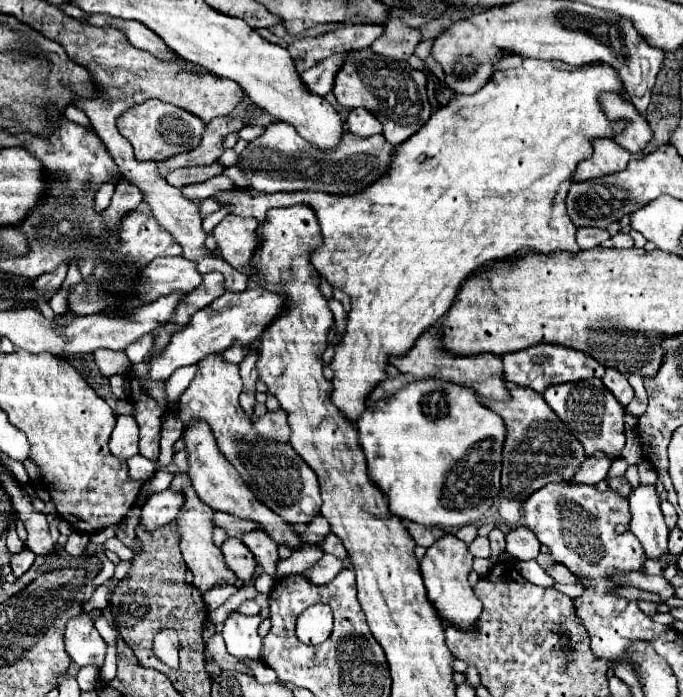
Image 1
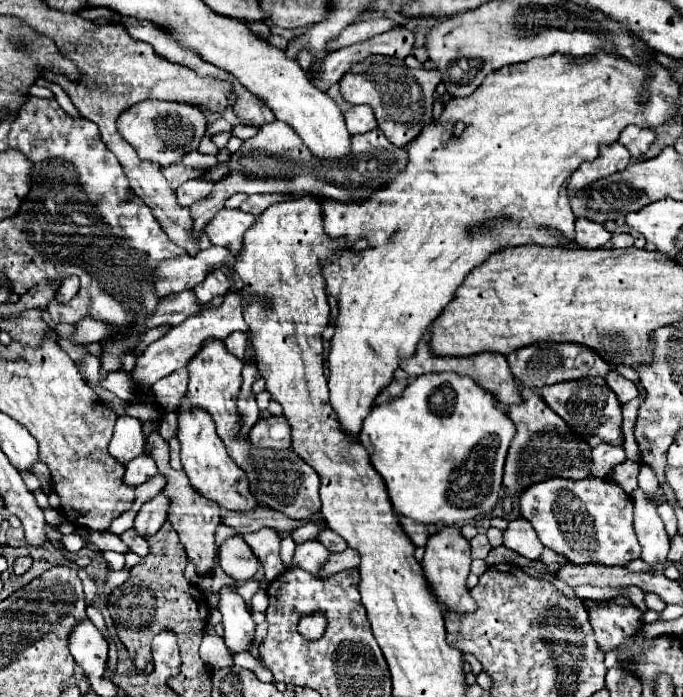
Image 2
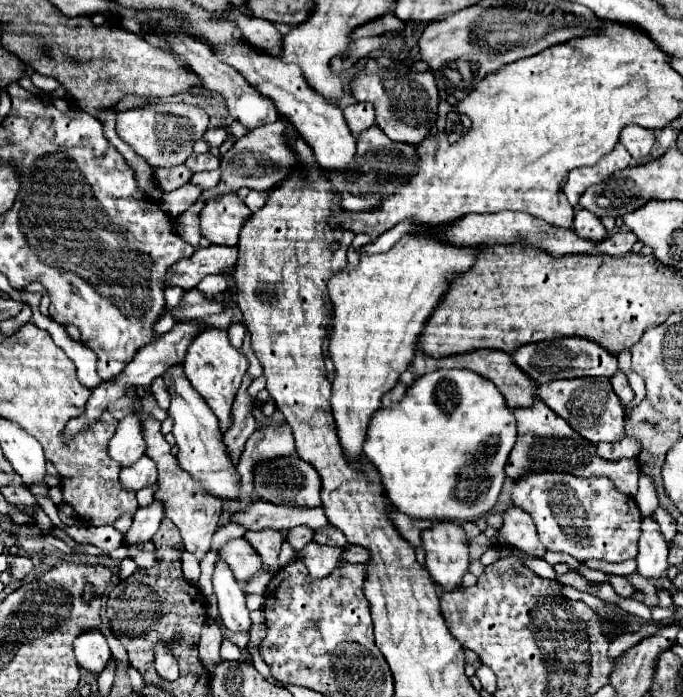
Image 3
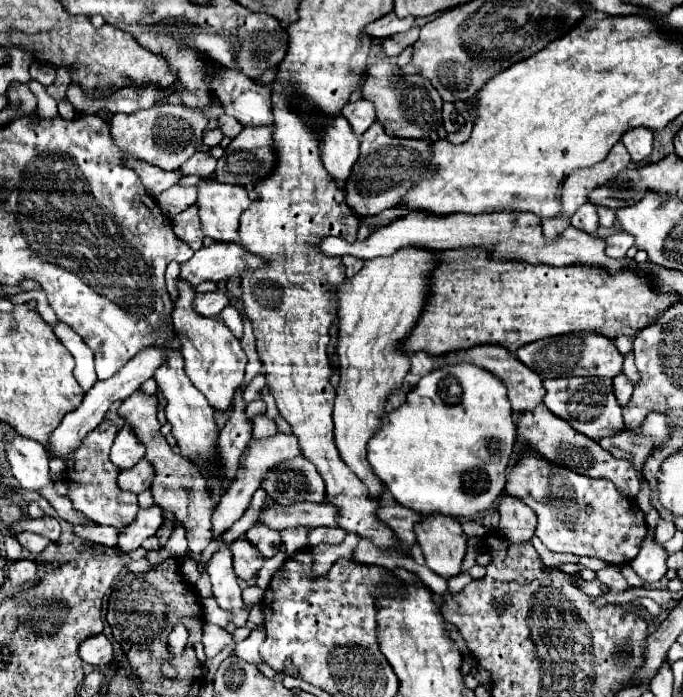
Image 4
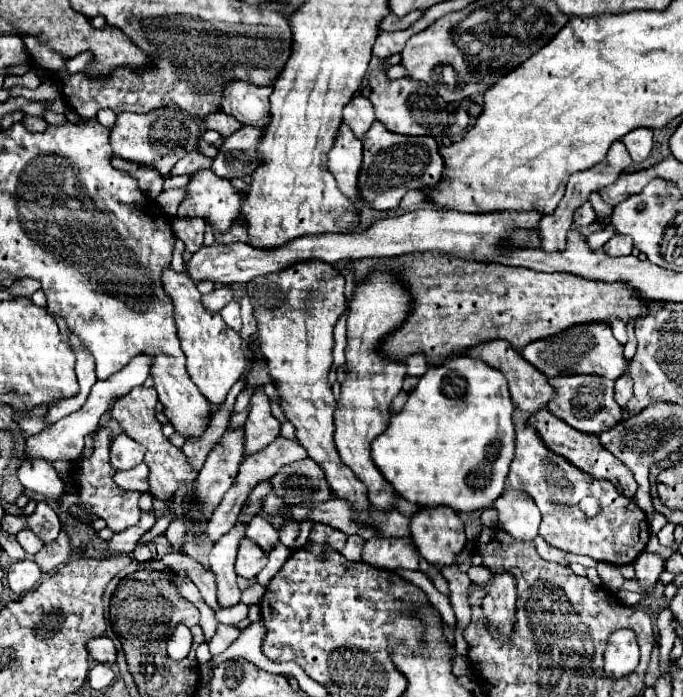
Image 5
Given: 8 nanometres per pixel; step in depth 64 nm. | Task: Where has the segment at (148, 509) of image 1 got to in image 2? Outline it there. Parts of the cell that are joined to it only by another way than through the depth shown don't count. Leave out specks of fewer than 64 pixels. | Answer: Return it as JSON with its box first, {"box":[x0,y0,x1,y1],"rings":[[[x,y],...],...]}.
{"box":[136,496,168,536],"rings":[[[154,496],[150,498],[136,516],[136,532],[140,536],[156,534],[160,526],[168,520],[168,496]]]}

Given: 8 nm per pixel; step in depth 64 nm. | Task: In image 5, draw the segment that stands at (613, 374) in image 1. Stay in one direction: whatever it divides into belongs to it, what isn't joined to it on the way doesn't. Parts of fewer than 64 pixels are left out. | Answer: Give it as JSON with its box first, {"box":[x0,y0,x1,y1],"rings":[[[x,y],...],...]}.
{"box":[614,374,632,406],"rings":[[[622,374],[622,376],[616,380],[614,392],[616,392],[616,402],[618,402],[620,406],[624,406],[624,404],[632,398],[632,378],[630,378],[630,374]]]}

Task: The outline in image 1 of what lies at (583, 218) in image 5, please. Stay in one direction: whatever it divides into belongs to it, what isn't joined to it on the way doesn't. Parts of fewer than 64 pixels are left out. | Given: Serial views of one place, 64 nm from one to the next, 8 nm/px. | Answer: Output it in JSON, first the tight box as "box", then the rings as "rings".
{"box":[576,228,610,250],"rings":[[[580,228],[576,232],[576,242],[578,242],[580,250],[592,250],[608,238],[610,238],[608,230],[602,230],[602,228]]]}

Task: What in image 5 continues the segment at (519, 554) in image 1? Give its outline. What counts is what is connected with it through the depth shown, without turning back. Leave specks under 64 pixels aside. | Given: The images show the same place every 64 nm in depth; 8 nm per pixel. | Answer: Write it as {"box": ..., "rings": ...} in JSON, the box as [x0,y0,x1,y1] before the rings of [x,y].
{"box":[494,490,540,540],"rings":[[[506,490],[496,498],[494,508],[498,510],[498,526],[516,540],[534,540],[540,526],[540,510],[524,492]]]}

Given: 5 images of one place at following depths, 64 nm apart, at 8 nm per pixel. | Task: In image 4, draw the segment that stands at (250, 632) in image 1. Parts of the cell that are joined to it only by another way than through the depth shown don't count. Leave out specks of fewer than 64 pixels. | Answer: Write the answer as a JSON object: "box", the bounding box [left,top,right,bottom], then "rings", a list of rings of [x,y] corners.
{"box":[208,544,248,628],"rings":[[[220,544],[218,552],[210,560],[208,576],[218,606],[230,612],[230,624],[234,624],[236,628],[246,626],[248,612],[246,612],[246,604],[242,602],[242,590],[238,586],[238,578],[232,570],[232,554],[228,544]]]}

